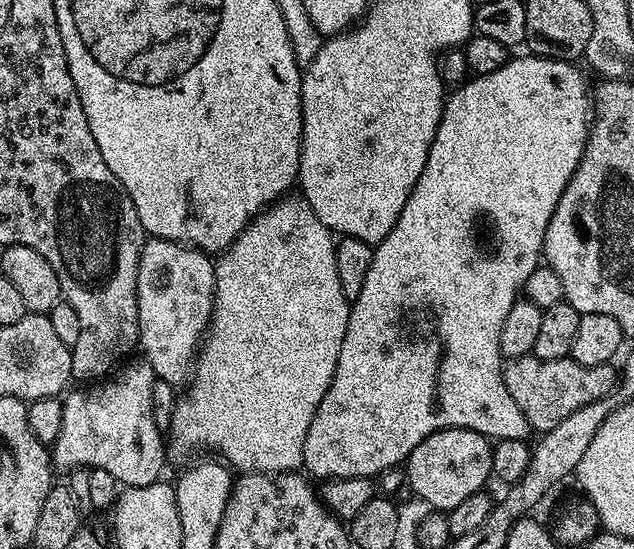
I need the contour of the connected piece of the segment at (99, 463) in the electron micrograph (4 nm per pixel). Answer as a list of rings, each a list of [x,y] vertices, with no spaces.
[[[143,359],[131,361],[117,368],[110,379],[88,383],[83,387],[76,387],[76,390],[73,388],[63,398],[62,423],[58,431],[58,439],[50,447],[53,470],[71,471],[87,466],[90,470],[110,471],[110,475],[114,475],[114,479],[124,487],[146,487],[150,483],[161,480],[163,473],[160,472],[164,469],[164,461],[166,462],[166,441],[161,429],[156,425],[152,410],[154,383],[158,378],[148,361]]]

